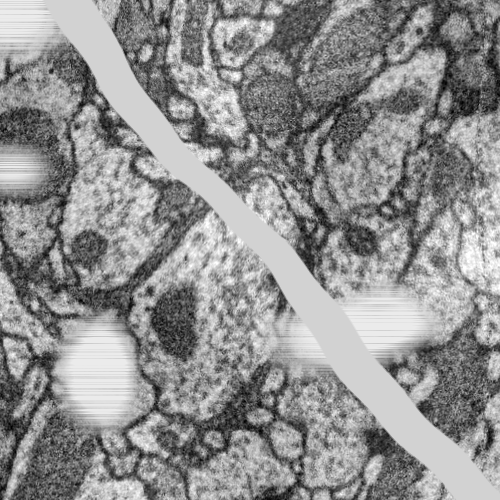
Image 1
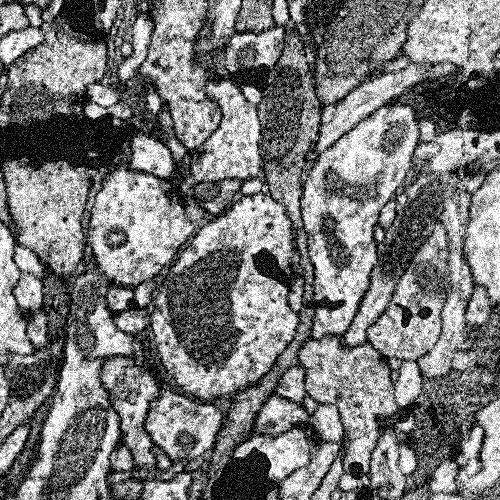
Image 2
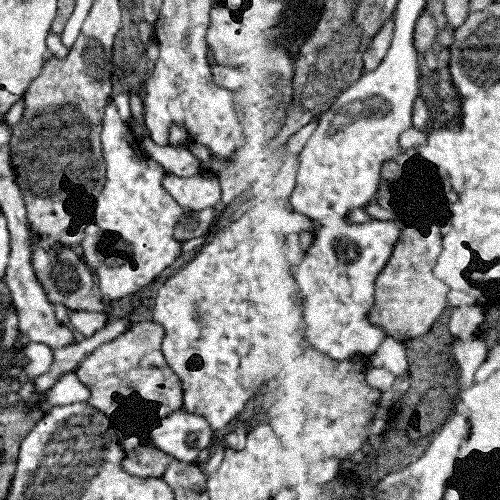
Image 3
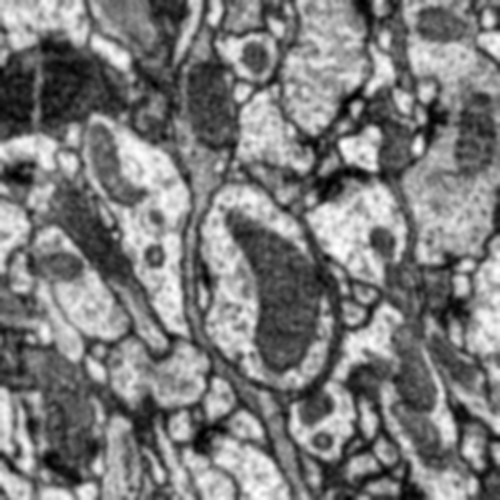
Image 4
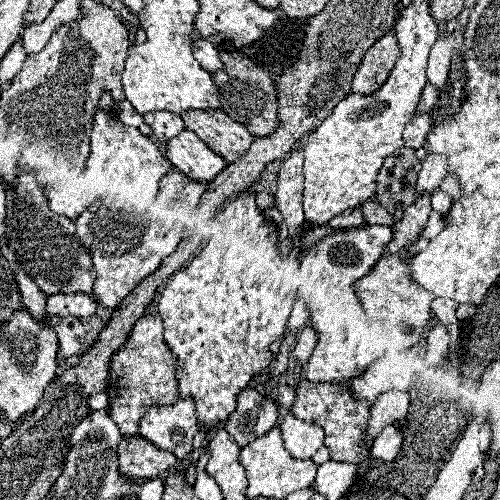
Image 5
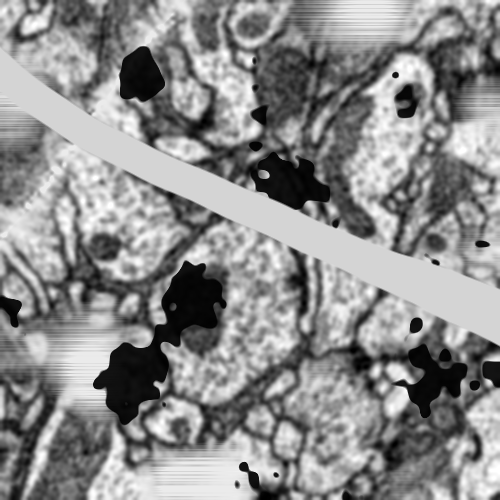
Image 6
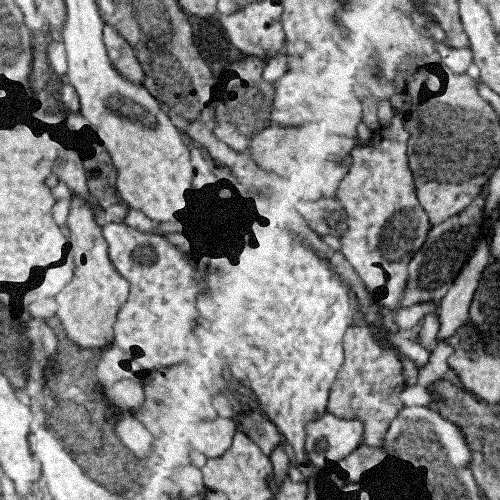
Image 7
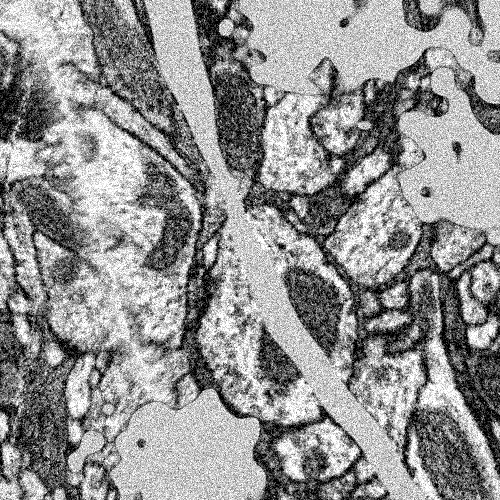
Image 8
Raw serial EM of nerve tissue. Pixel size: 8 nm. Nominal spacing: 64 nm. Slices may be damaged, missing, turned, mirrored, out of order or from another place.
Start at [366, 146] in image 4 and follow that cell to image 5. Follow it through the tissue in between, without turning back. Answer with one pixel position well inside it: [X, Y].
[191, 156]

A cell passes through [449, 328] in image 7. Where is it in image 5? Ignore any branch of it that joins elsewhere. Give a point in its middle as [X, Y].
[34, 299]

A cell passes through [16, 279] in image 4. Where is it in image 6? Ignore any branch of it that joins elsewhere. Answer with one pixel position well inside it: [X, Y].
[476, 271]

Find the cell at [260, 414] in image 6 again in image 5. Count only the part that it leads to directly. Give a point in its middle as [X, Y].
[286, 397]

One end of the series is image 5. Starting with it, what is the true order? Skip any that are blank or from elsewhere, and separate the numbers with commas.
5, 7, 3, 1, 6, 8, 2, 4

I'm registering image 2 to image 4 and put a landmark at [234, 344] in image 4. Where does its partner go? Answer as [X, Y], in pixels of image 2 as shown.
[266, 341]

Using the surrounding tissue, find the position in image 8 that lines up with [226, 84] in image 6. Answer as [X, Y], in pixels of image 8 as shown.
[303, 115]

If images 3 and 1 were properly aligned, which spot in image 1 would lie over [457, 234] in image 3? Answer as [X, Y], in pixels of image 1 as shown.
[471, 226]

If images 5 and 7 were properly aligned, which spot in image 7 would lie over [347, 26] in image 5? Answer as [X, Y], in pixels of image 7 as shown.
[156, 22]

